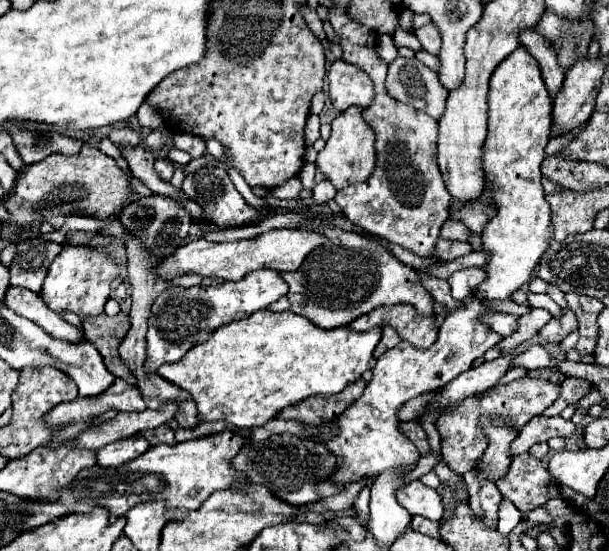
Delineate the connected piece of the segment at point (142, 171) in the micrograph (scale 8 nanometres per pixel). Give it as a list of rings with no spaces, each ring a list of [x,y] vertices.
[[[124,145],[120,147],[124,159],[128,161],[128,167],[132,171],[132,175],[136,179],[140,179],[152,193],[160,193],[160,195],[166,195],[166,197],[172,197],[172,199],[178,199],[178,201],[190,201],[190,197],[180,191],[180,187],[174,187],[172,183],[168,181],[162,181],[158,177],[158,173],[154,171],[154,155],[150,149],[138,145],[138,147],[130,147],[130,145]]]

